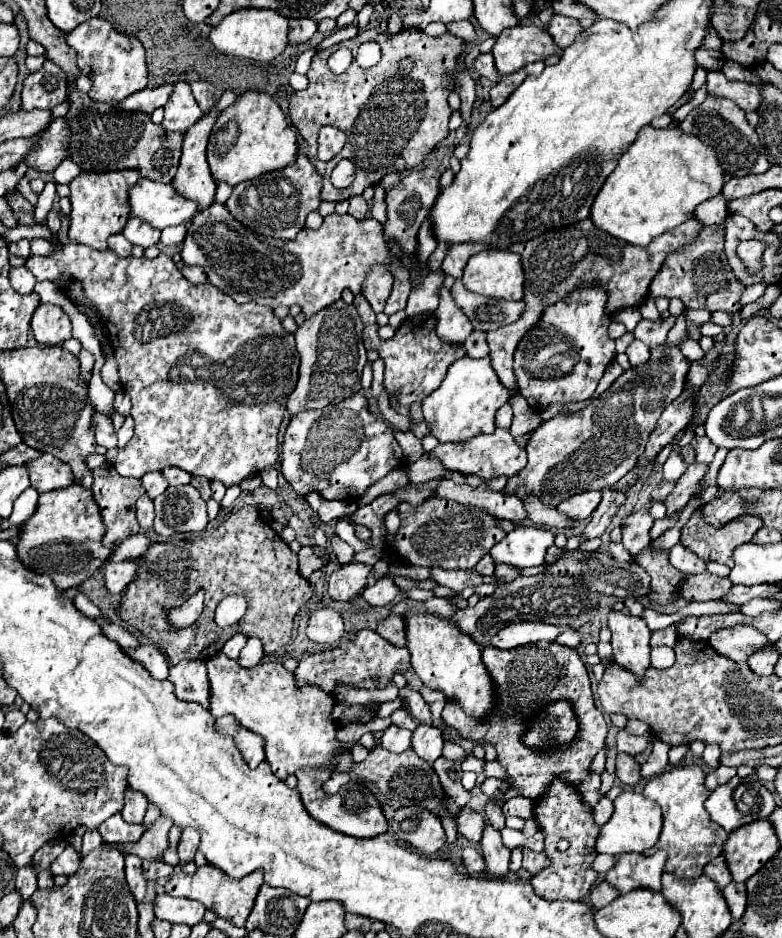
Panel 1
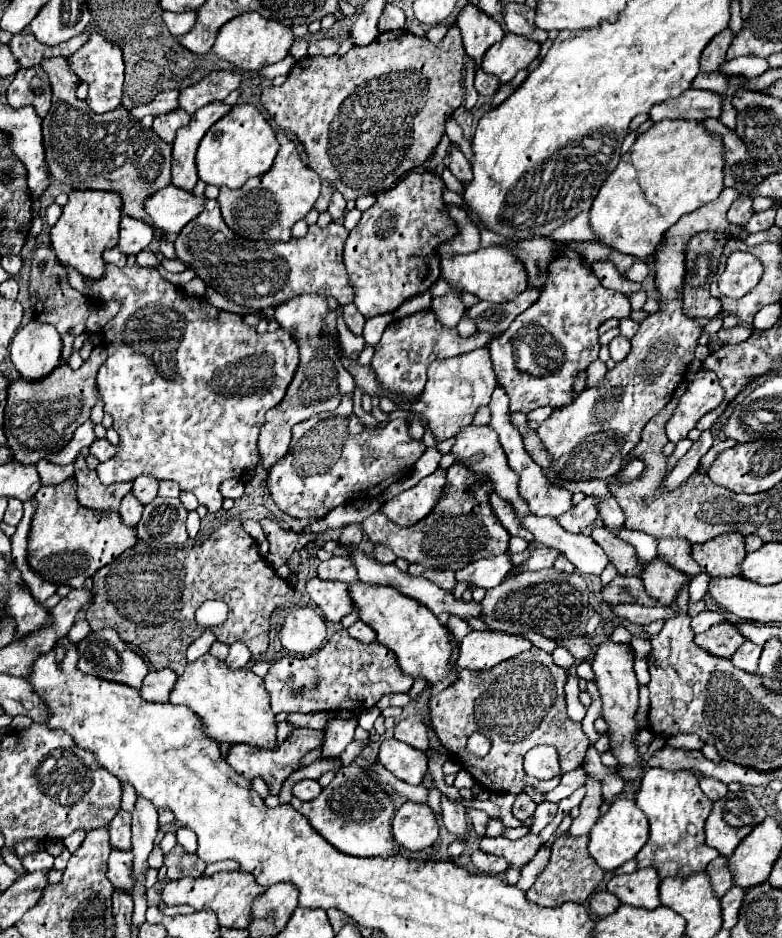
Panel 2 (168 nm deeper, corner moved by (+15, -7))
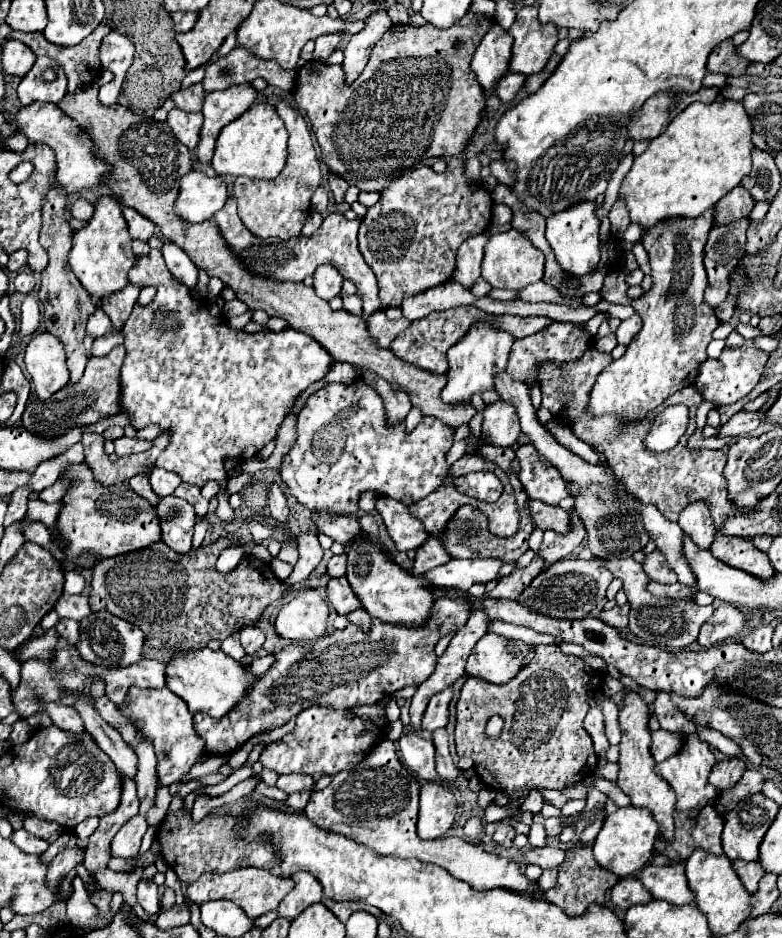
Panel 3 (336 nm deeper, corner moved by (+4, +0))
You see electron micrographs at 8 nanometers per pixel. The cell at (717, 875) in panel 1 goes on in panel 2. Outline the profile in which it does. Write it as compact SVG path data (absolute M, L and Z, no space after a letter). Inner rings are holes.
M716 857L708 867L706 873L712 881L712 889L718 897L724 897L724 893L728 893L728 889L734 887L734 877L732 871L728 867L728 859L726 857Z

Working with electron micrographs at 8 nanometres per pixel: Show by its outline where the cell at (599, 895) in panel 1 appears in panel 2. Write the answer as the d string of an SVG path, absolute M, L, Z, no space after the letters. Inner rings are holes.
M598 891L590 897L590 911L596 915L596 917L606 917L606 915L612 915L622 903L616 901L616 897L612 897L612 893L608 891Z

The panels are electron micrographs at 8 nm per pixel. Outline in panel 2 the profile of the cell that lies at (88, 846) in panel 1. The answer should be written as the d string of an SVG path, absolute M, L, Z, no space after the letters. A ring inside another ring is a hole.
M78 829L76 833L72 833L70 837L66 837L66 839L64 839L66 849L68 849L70 853L74 853L74 851L80 847L80 843L84 841L84 837L86 837L86 831L84 831L84 829Z

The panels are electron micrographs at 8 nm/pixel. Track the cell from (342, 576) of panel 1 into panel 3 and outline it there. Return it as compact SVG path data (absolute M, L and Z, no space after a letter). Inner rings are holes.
M345 576L329 580L327 598L329 598L329 602L333 604L333 608L339 614L349 614L349 612L361 608L361 602L355 598L355 594L353 594L353 590L349 586L349 580Z

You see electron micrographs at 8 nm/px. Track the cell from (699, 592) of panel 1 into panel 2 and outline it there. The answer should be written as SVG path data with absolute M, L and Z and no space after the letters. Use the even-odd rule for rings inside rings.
M658 557L644 567L644 573L640 573L640 579L646 587L646 593L654 597L660 605L672 605L676 601L678 591L684 587L684 577L680 571L664 565Z

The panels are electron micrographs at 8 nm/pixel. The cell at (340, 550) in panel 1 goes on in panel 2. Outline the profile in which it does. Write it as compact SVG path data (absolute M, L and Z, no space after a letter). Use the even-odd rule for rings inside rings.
M336 555L328 561L322 561L318 565L318 577L326 579L326 581L344 581L344 583L359 581L352 561L344 555Z

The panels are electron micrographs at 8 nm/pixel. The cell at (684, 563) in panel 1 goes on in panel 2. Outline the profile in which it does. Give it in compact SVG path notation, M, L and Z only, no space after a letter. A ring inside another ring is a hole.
M664 539L658 541L658 555L664 563L668 563L674 569L680 569L682 573L694 577L700 573L700 567L696 561L692 561L692 543L678 539Z

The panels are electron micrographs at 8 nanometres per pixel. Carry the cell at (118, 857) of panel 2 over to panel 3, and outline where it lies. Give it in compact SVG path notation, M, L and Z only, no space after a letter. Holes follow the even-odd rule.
M141 878L139 880L139 884L137 884L137 902L149 914L159 912L159 894L157 894L157 884L153 882L153 878Z

